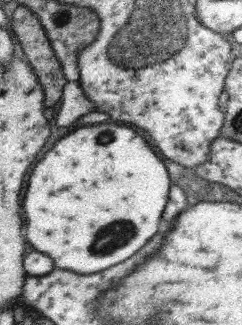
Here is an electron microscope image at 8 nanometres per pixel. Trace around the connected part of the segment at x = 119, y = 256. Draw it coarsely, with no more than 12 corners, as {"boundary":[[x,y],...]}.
{"boundary":[[129,127],[33,169],[31,245],[97,273],[157,233],[171,179]]}

